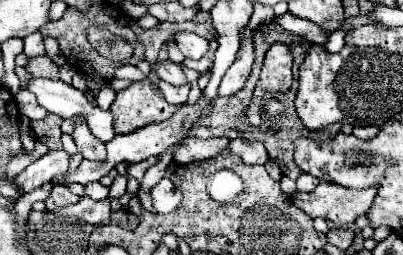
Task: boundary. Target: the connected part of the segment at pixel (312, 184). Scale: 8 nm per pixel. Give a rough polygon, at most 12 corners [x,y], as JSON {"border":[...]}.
{"border":[[301,173],[297,177],[297,191],[311,193],[319,179]]}

